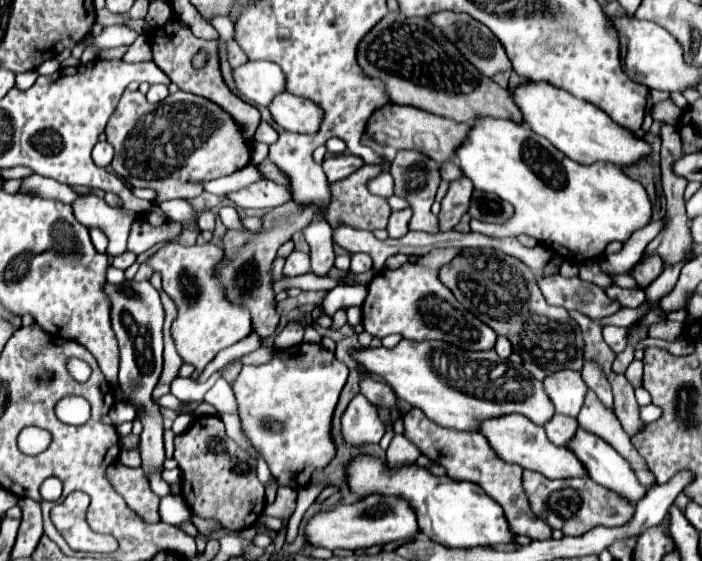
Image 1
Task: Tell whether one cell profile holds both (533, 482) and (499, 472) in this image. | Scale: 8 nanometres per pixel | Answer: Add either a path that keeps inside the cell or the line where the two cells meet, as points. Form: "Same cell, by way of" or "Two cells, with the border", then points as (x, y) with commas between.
Two cells, with the border (524, 470), (522, 486), (531, 509), (539, 519), (548, 523), (552, 529)

